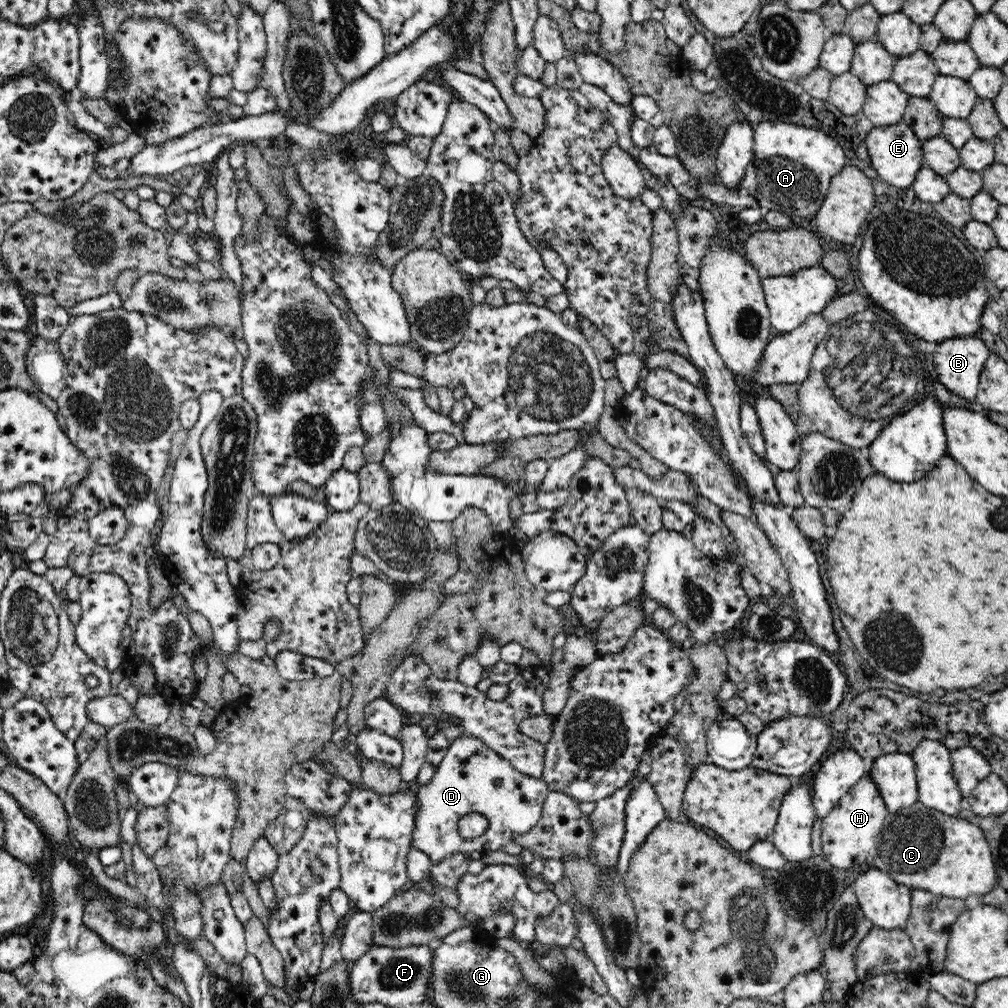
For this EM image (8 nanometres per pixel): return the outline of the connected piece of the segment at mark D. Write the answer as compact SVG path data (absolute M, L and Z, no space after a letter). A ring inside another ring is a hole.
M468 732L460 734L458 738L451 741L446 756L440 761L432 780L418 789L417 796L419 796L421 807L415 816L411 847L426 853L431 864L434 865L446 860L449 856L472 851L482 853L502 851L511 855L519 855L521 847L518 840L541 819L543 804L549 793L544 779L526 776L518 772L510 761L502 758L485 742ZM470 813L478 813L486 817L488 828L479 838L465 840L458 832L458 822L460 818Z

